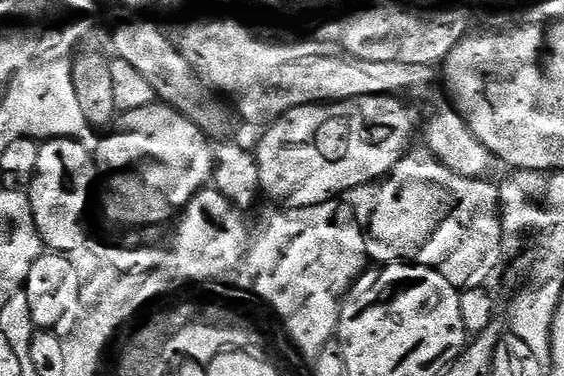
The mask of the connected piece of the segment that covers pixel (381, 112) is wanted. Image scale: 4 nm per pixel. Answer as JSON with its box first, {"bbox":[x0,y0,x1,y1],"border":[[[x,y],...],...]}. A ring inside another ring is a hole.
{"bbox":[256,97,414,209],"border":[[[357,97],[351,101],[301,105],[288,111],[265,130],[262,146],[256,149],[262,193],[279,201],[279,206],[295,209],[332,201],[350,195],[346,193],[353,189],[361,191],[383,180],[411,152],[414,117],[409,107],[397,97]]]}

